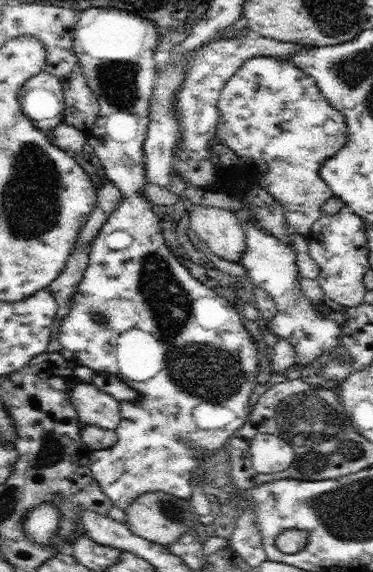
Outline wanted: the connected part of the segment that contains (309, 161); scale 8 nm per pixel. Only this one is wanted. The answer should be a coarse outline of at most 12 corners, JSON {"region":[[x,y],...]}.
{"region":[[287,58],[247,59],[216,136],[302,235],[345,114]]}

